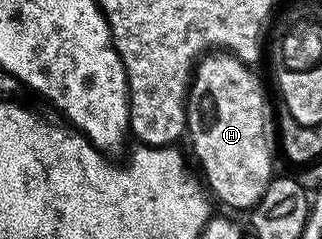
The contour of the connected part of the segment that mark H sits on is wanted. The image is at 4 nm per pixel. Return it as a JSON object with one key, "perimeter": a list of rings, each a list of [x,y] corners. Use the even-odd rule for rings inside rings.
{"perimeter":[[[209,52],[196,63],[188,91],[187,141],[192,141],[192,150],[204,169],[203,181],[217,203],[225,202],[236,210],[251,211],[272,183],[272,161],[278,158],[278,122],[268,103],[268,94],[247,62],[238,60],[227,52]]]}

